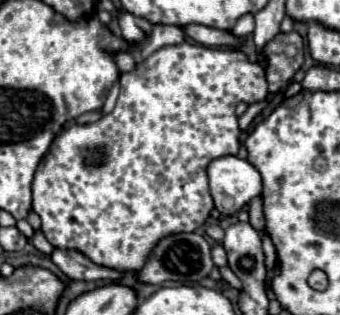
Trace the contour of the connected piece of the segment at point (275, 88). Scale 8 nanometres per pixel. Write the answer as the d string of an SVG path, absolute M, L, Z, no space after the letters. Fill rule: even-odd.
M278 33L268 45L266 45L266 81L268 81L268 93L280 93L284 91L294 73L304 63L304 41L302 37L292 33Z

